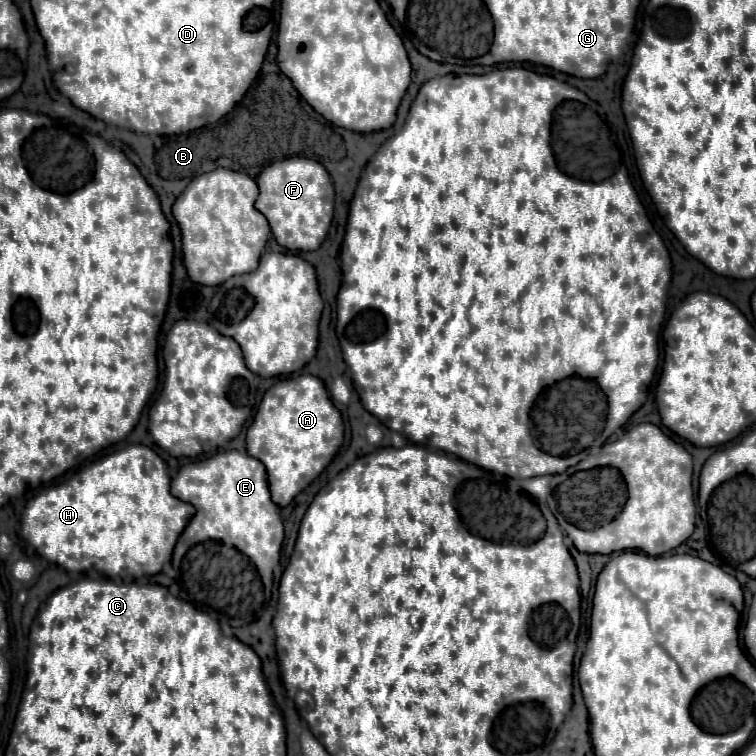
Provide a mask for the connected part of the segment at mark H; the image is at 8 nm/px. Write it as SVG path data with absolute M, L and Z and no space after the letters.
M141 444L130 445L75 472L65 484L57 484L35 496L27 504L27 514L23 512L21 536L33 544L43 558L65 566L69 572L87 572L95 568L109 578L117 576L123 580L157 574L171 558L177 538L195 514L191 504L181 502L169 492L169 482L171 478L167 476L165 462L155 450Z

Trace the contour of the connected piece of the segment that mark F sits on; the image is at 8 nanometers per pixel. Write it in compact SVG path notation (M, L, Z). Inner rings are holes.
M299 156L279 160L259 174L257 184L259 198L255 208L269 220L277 242L287 250L317 250L329 232L335 206L335 188L325 166Z

